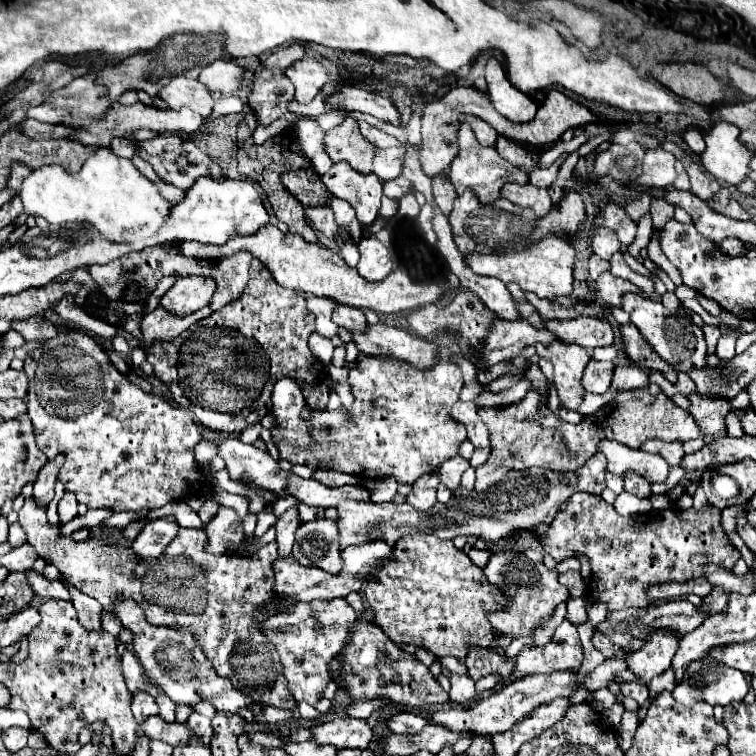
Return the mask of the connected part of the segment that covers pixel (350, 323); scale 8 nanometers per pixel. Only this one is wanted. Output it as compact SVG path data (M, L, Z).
M338 303L336 309L334 309L334 315L332 319L348 329L348 331L354 331L354 329L366 329L366 319L364 319L364 313L360 309L354 309L352 305L342 305Z

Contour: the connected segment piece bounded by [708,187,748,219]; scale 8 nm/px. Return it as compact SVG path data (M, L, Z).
M726 187L720 189L708 205L710 205L714 211L726 215L726 217L734 217L734 219L748 219L748 213L744 211L744 207L742 207L736 199L732 199L732 195L730 195L730 191L728 191Z

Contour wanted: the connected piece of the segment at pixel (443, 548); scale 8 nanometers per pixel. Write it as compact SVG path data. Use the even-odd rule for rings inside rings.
M409 534L394 545L394 553L384 565L364 583L364 599L374 613L374 623L396 643L414 645L434 653L438 659L452 655L466 659L472 647L488 649L494 643L494 629L488 621L488 613L502 611L510 597L502 587L492 585L482 575L482 569L470 561L470 557L458 549L453 541L443 541L435 535Z

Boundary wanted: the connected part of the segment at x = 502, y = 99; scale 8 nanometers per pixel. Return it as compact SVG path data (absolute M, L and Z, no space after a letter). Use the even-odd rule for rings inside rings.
M490 59L486 63L486 83L494 109L510 123L522 125L522 123L530 123L536 117L538 105L510 85L500 61Z

